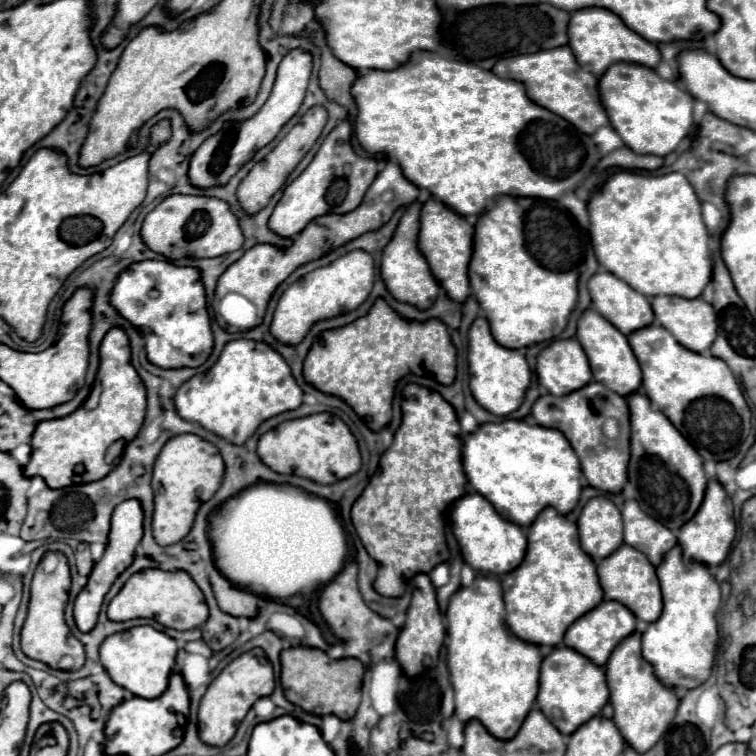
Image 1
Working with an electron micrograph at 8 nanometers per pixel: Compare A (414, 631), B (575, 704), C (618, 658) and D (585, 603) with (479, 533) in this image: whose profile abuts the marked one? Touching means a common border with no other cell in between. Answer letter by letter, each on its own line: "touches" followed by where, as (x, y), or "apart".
A: apart
B: apart
C: apart
D: touches (524, 555)

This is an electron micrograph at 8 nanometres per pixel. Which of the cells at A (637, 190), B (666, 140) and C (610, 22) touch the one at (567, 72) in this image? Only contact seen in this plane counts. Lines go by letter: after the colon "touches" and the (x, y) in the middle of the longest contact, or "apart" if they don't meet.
A: apart
B: touches (603, 104)
C: touches (580, 64)

